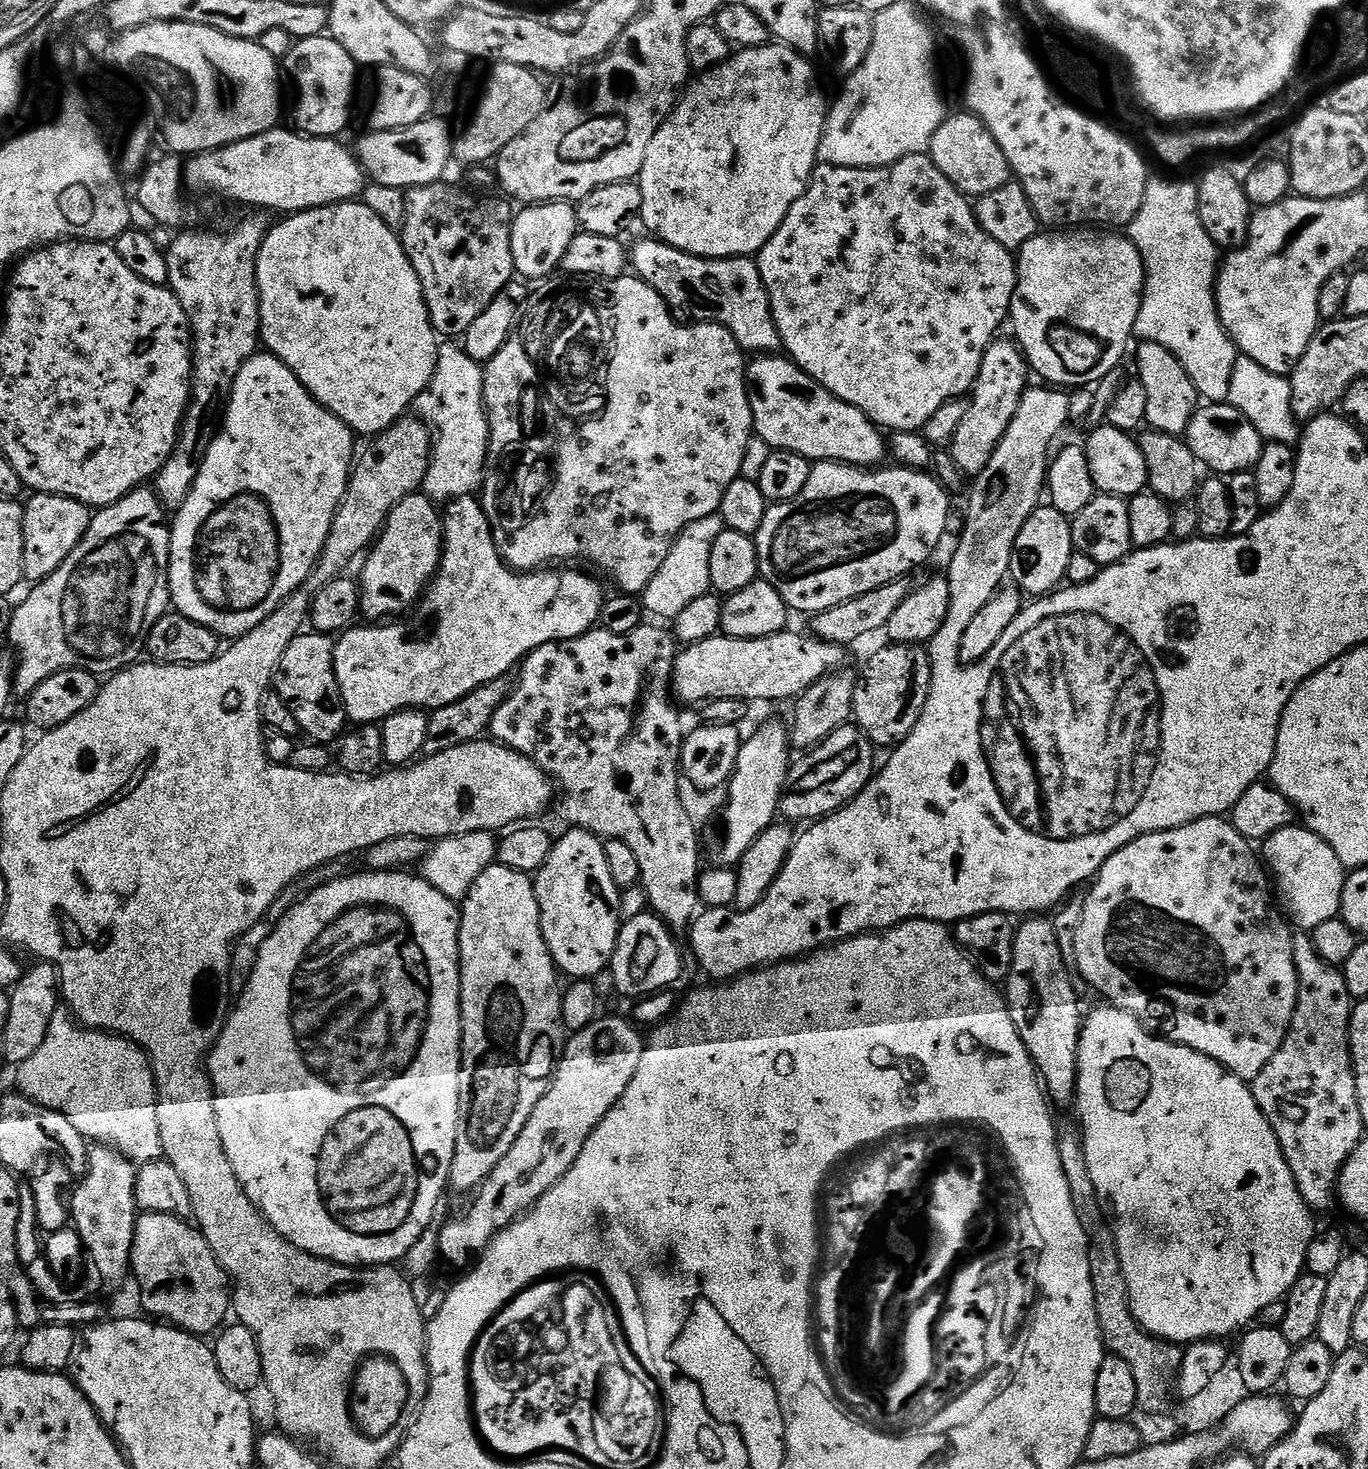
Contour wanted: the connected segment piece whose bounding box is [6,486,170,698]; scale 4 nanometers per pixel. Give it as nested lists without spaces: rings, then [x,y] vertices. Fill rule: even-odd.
[[[148,486],[135,488],[109,508],[93,515],[86,534],[70,554],[20,605],[15,605],[8,622],[6,639],[16,651],[14,692],[27,698],[46,678],[67,668],[81,668],[93,674],[115,674],[137,659],[136,643],[159,622],[170,608],[168,590],[168,537],[165,509]]]

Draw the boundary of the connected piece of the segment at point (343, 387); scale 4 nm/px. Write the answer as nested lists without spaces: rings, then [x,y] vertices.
[[[345,202],[343,204],[327,204],[325,208],[311,208],[305,212],[293,212],[285,215],[284,220],[281,224],[276,224],[267,229],[264,233],[264,241],[260,244],[260,249],[256,251],[256,289],[260,295],[260,334],[258,337],[259,343],[263,345],[267,351],[271,352],[272,355],[277,356],[283,362],[287,368],[295,374],[298,378],[298,382],[302,382],[304,389],[315,398],[323,408],[327,408],[328,411],[332,412],[339,418],[344,425],[352,429],[353,433],[357,437],[364,436],[363,438],[371,438],[377,436],[378,433],[386,431],[391,424],[396,423],[397,420],[401,419],[405,415],[404,412],[413,407],[418,398],[418,394],[422,394],[422,390],[426,390],[426,386],[432,380],[432,375],[436,372],[436,353],[438,351],[438,334],[432,329],[432,323],[428,321],[428,307],[424,301],[424,295],[422,294],[422,286],[420,285],[420,279],[418,274],[414,274],[414,270],[410,266],[410,262],[406,258],[404,253],[404,247],[400,244],[399,235],[394,231],[394,228],[388,225],[386,222],[381,220],[378,216],[368,209],[363,202]]]

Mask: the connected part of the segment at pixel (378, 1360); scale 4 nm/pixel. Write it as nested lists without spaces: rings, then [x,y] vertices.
[[[384,1354],[369,1355],[356,1372],[349,1374],[348,1380],[344,1380],[344,1420],[348,1420],[348,1428],[352,1428],[356,1436],[379,1438],[389,1435],[395,1429],[392,1427],[395,1426],[404,1410],[404,1402],[409,1398],[408,1386],[404,1383],[404,1376],[398,1370],[396,1363]]]

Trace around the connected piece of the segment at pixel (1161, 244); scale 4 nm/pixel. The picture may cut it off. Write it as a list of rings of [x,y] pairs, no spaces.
[[[1149,179],[1142,206],[1132,223],[1127,225],[1126,235],[1134,242],[1144,263],[1144,297],[1140,299],[1140,309],[1130,329],[1131,335],[1137,341],[1157,344],[1170,350],[1170,354],[1178,358],[1182,370],[1186,370],[1201,401],[1209,405],[1225,403],[1228,399],[1231,371],[1234,370],[1238,353],[1216,310],[1215,286],[1222,256],[1210,234],[1206,234],[1202,218],[1198,218],[1196,184]]]

